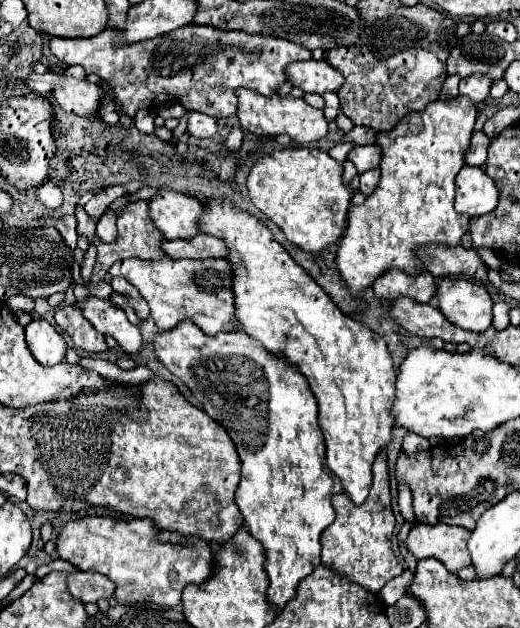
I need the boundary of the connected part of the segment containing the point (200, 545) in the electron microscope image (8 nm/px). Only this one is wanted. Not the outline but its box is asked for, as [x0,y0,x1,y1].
[56,516,216,608]

